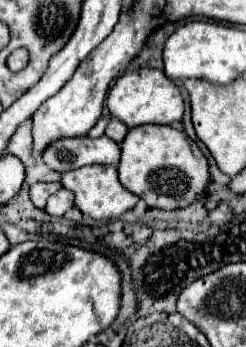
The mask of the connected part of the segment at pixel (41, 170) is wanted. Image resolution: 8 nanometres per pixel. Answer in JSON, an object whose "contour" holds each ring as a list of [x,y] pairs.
{"contour":[[[38,159],[34,167],[26,169],[24,182],[32,186],[36,182],[57,182],[60,178],[61,173],[50,169],[42,159]]]}

